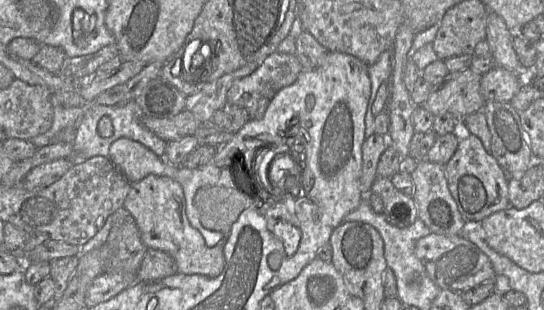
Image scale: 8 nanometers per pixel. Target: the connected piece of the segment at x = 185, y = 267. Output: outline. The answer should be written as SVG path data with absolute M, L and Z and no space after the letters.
M148 175L131 184L123 208L134 217L141 239L148 249L162 250L174 259L177 272L214 278L225 266L222 246L208 247L198 230L190 224L181 185L168 177Z

